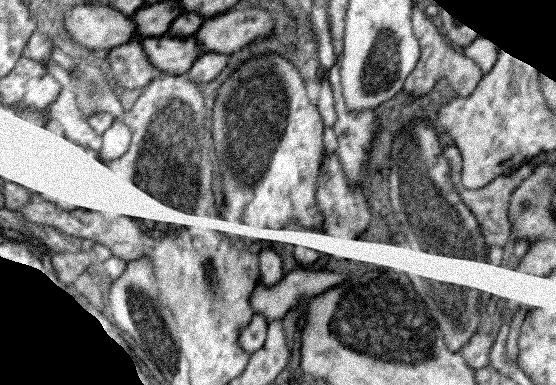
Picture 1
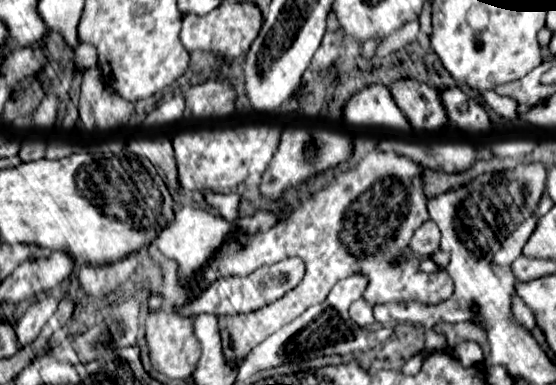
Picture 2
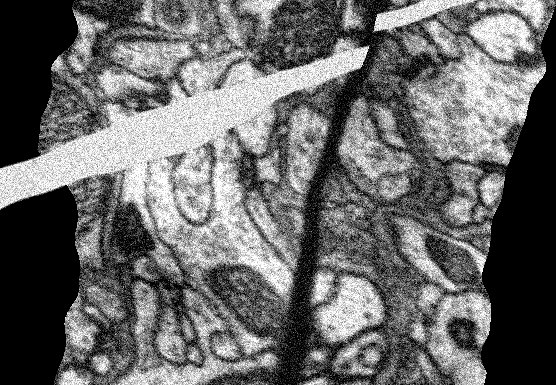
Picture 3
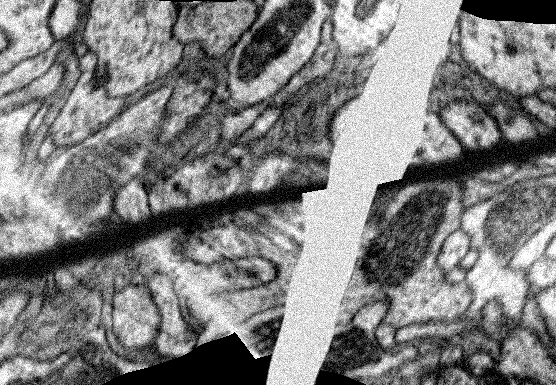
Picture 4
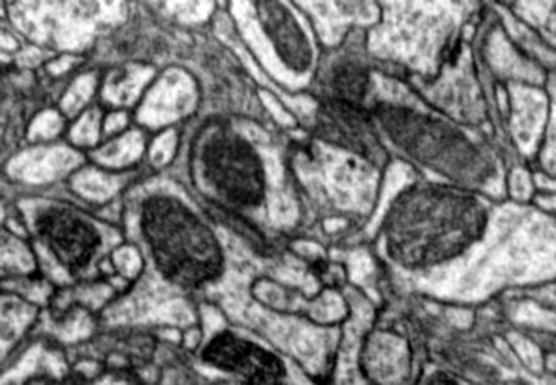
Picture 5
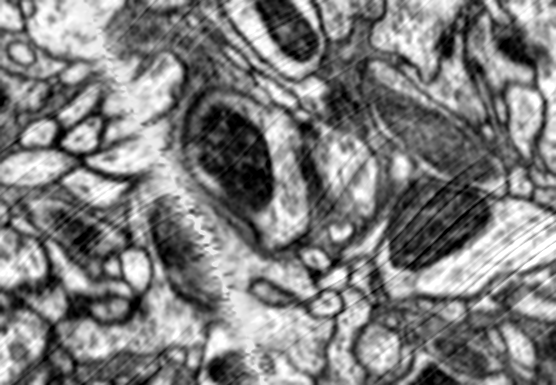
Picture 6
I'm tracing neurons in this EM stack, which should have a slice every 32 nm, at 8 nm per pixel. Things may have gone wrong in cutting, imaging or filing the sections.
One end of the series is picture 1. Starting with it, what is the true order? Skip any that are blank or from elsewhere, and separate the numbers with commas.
1, 6, 5, 4, 2, 3

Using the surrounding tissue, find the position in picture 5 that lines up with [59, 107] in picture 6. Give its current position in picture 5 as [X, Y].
[56, 99]

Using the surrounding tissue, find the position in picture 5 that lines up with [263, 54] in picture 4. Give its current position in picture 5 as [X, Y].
[282, 35]

